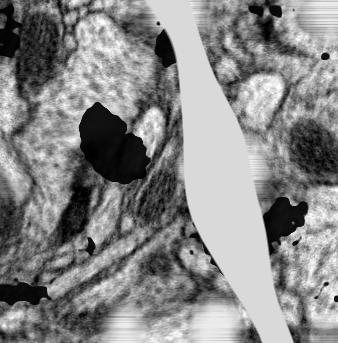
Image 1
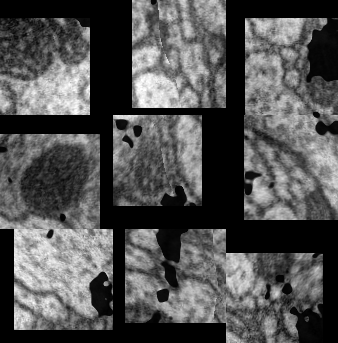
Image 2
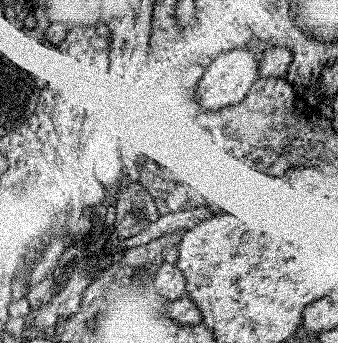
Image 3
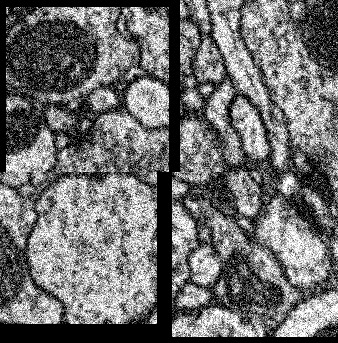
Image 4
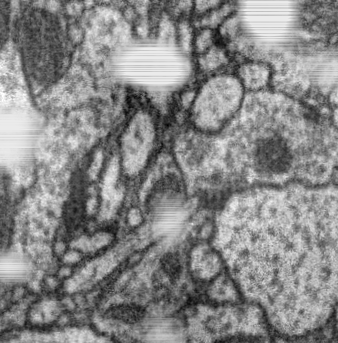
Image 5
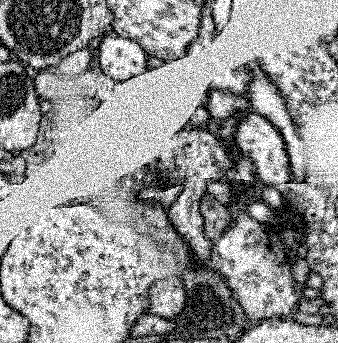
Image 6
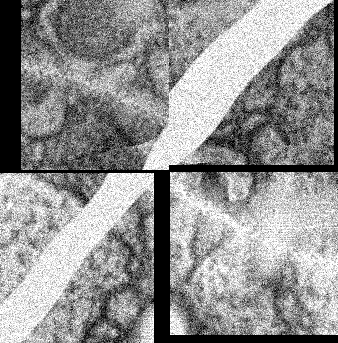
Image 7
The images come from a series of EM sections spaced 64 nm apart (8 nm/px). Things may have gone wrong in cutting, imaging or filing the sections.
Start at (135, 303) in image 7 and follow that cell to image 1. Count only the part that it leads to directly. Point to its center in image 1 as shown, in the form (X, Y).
(200, 260)

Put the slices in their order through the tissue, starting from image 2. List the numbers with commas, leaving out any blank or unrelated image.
2, 1, 5, 3, 4, 6, 7

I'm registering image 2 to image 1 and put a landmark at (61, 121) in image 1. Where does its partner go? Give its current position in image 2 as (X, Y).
(303, 131)

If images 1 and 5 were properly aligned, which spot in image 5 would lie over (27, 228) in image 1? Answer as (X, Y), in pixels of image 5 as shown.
(26, 224)

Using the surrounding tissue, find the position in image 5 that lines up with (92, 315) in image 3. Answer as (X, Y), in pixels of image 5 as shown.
(131, 306)

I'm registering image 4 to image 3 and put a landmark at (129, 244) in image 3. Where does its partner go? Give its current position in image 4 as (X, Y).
(245, 220)

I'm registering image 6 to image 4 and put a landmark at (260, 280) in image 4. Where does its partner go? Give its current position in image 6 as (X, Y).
(224, 304)

